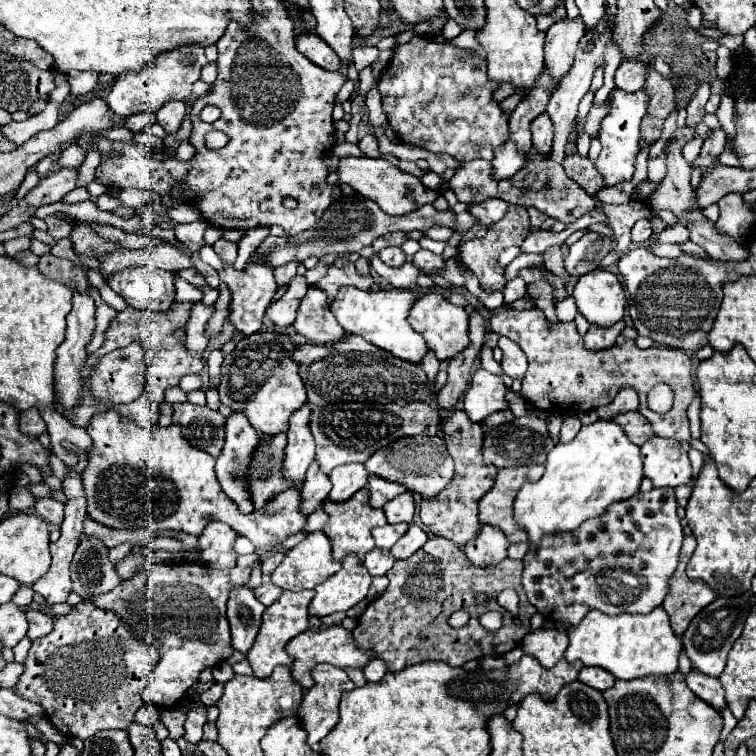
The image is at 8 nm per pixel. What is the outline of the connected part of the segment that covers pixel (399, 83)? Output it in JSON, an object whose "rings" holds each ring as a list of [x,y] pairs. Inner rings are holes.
{"rings":[[[416,35],[408,43],[402,43],[394,49],[394,57],[378,81],[382,109],[396,137],[406,145],[422,147],[432,153],[448,153],[460,163],[472,159],[492,161],[494,149],[506,143],[506,137],[510,135],[510,115],[500,107],[498,101],[494,101],[494,91],[498,87],[500,85],[494,85],[494,81],[486,77],[486,59],[474,49],[460,49],[452,41],[428,39],[422,35]]]}

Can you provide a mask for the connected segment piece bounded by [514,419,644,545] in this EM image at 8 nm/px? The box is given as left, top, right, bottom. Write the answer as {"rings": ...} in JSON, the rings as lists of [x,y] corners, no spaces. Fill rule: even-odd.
{"rings":[[[598,419],[592,425],[586,425],[578,431],[578,435],[570,443],[558,443],[550,453],[546,461],[546,471],[538,481],[524,483],[522,489],[518,491],[514,499],[514,519],[516,523],[526,531],[528,541],[532,545],[538,545],[542,537],[546,535],[556,535],[556,533],[566,533],[578,529],[584,521],[600,517],[606,513],[606,509],[616,503],[630,499],[638,493],[640,481],[642,481],[642,459],[640,459],[640,447],[630,443],[614,421]]]}

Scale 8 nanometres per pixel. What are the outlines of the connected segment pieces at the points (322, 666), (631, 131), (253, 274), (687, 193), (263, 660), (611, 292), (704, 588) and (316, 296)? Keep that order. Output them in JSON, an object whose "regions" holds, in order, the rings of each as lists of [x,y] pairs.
{"regions":[[[[318,663],[314,669],[312,669],[312,679],[314,679],[314,687],[308,689],[308,693],[304,695],[302,699],[302,705],[298,709],[298,715],[302,719],[302,725],[304,729],[308,731],[308,743],[314,751],[322,753],[320,751],[320,739],[326,737],[334,725],[338,723],[338,703],[340,703],[340,695],[344,689],[354,689],[356,685],[350,681],[350,677],[346,675],[344,669],[338,669],[330,663]]],[[[612,89],[608,97],[610,111],[600,123],[600,143],[602,151],[596,159],[596,169],[602,175],[606,185],[618,185],[624,181],[632,181],[636,171],[636,155],[640,151],[640,123],[648,109],[648,95],[644,89],[636,93],[626,93],[622,89]]],[[[256,253],[244,267],[244,271],[236,271],[232,265],[220,265],[216,267],[220,279],[230,287],[232,291],[232,303],[230,303],[230,321],[234,323],[236,331],[244,335],[252,335],[262,329],[262,319],[266,313],[266,307],[272,303],[272,297],[276,293],[276,281],[274,281],[274,269],[262,261],[262,253]]],[[[678,129],[678,131],[674,133],[676,143],[670,147],[670,151],[668,151],[668,161],[666,161],[668,173],[666,173],[666,177],[662,179],[662,185],[652,193],[650,205],[652,205],[654,211],[668,209],[668,211],[672,211],[680,221],[684,221],[684,223],[686,223],[686,229],[690,231],[690,241],[694,241],[696,245],[704,247],[704,249],[710,253],[712,259],[720,259],[720,261],[744,261],[744,259],[748,257],[748,249],[746,249],[744,245],[740,245],[734,237],[730,237],[730,235],[726,235],[726,233],[720,233],[720,231],[716,229],[716,225],[714,225],[710,219],[706,219],[704,209],[698,205],[696,189],[694,189],[692,183],[690,183],[692,167],[684,161],[682,153],[680,153],[682,147],[684,147],[692,137],[694,137],[694,131],[692,131],[692,129]]],[[[282,591],[282,595],[270,605],[266,607],[266,611],[262,613],[262,625],[260,625],[260,633],[252,645],[252,649],[248,651],[248,661],[252,665],[252,671],[256,677],[270,677],[272,669],[278,665],[292,665],[292,659],[286,655],[284,645],[296,637],[298,633],[308,629],[308,603],[312,601],[314,591],[300,591],[300,593],[292,593],[292,591]]],[[[596,269],[592,273],[586,273],[578,279],[576,287],[574,287],[574,293],[572,297],[576,299],[576,305],[578,305],[578,311],[590,321],[590,323],[596,323],[596,325],[602,325],[602,327],[608,327],[608,325],[614,325],[616,321],[620,321],[624,317],[624,305],[626,305],[626,293],[618,281],[618,277],[606,269]]],[[[686,535],[684,543],[682,543],[682,551],[680,551],[678,569],[670,577],[668,595],[662,603],[664,611],[670,615],[670,625],[676,635],[682,635],[686,631],[688,623],[692,621],[692,617],[702,607],[706,607],[710,601],[716,599],[714,589],[710,589],[704,581],[694,581],[690,577],[686,577],[686,573],[684,573],[686,563],[690,561],[694,549],[696,549],[696,537]]],[[[316,285],[308,287],[308,293],[302,299],[298,317],[294,321],[294,329],[308,341],[322,345],[330,345],[346,335],[346,331],[338,325],[326,307],[326,293],[322,293],[322,289],[316,289]]]]}

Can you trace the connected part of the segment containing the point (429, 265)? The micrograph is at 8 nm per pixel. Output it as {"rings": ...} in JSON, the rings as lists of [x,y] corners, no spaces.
{"rings":[[[420,249],[414,257],[412,257],[414,265],[424,269],[424,271],[436,271],[436,269],[442,269],[444,267],[444,259],[428,249]]]}

